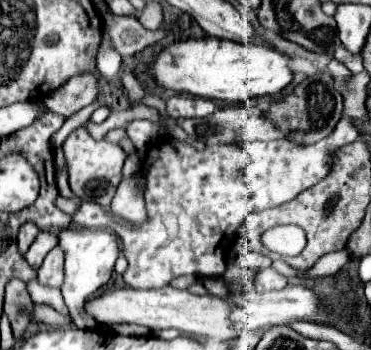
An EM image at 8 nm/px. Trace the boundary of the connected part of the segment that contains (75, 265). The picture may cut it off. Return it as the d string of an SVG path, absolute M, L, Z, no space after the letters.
M63 232L59 236L59 244L67 248L65 258L65 280L61 286L61 294L65 298L65 304L69 308L74 325L79 329L95 329L97 323L83 310L83 302L95 294L101 286L105 286L111 280L115 260L119 258L119 242L113 234L107 232Z

